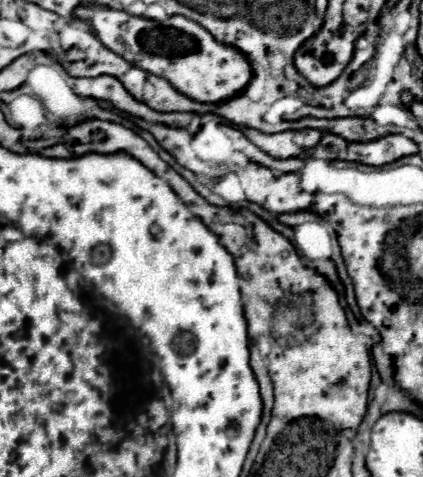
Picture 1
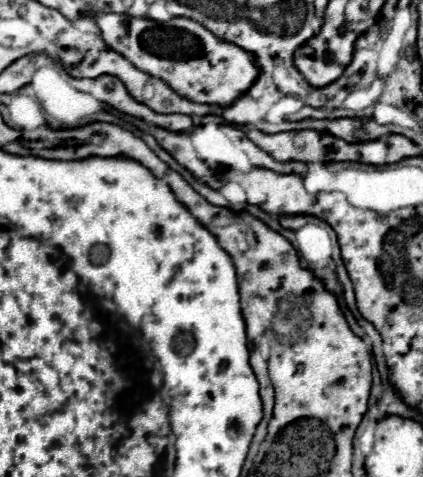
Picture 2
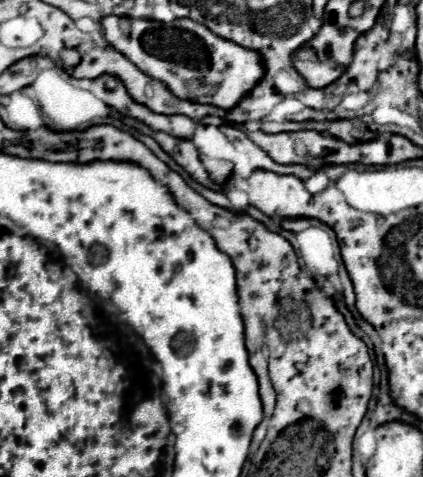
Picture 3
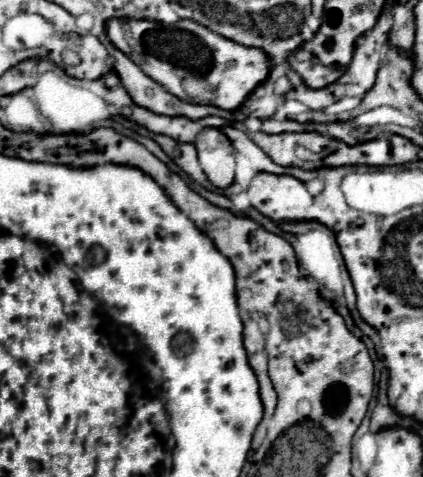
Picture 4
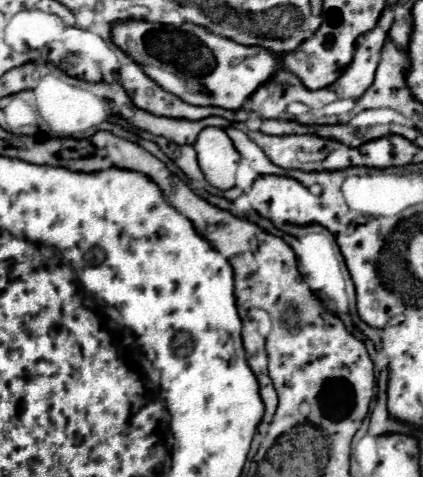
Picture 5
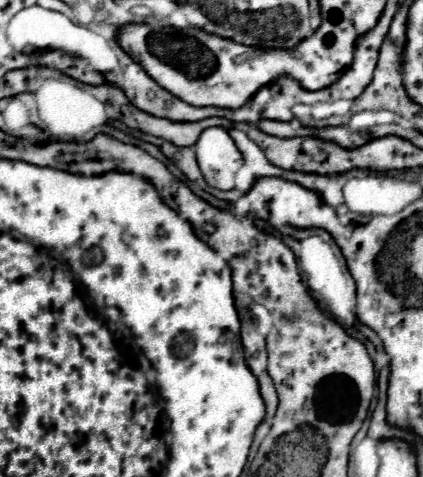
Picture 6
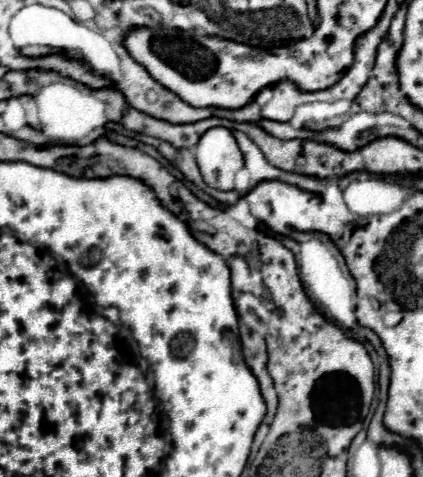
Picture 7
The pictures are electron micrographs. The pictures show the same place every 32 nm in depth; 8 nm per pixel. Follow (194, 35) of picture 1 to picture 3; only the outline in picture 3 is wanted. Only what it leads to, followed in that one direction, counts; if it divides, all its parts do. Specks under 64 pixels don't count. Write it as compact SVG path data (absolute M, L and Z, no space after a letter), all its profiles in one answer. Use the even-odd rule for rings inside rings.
M110 16L104 20L104 36L144 74L160 80L178 98L198 104L214 104L218 108L232 110L266 74L260 52L224 40L210 32L204 24L198 24L190 18L180 18L172 24L160 24L156 20ZM196 80L198 84L194 84ZM190 86L198 88L198 96L190 94ZM202 86L208 86L212 92L208 94L206 90L200 90Z

